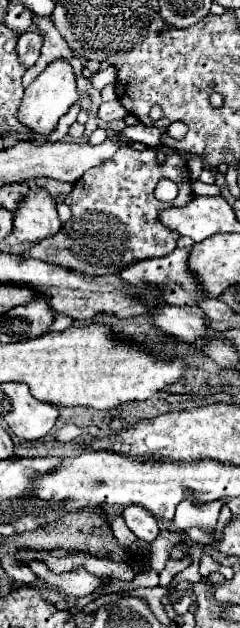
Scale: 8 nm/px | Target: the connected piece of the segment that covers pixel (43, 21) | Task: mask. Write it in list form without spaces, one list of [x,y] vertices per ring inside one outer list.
[[[34,16],[34,24],[36,28],[40,30],[40,34],[44,36],[44,46],[42,46],[42,54],[36,62],[34,68],[29,68],[22,79],[22,85],[26,89],[30,83],[54,60],[54,58],[64,58],[64,60],[70,60],[72,62],[72,68],[76,71],[76,84],[77,89],[81,91],[87,91],[85,85],[85,78],[82,76],[83,66],[80,60],[70,52],[68,44],[62,40],[60,32],[56,30],[56,26],[52,24],[52,20],[48,16]]]

